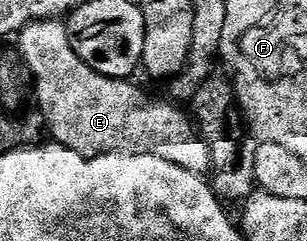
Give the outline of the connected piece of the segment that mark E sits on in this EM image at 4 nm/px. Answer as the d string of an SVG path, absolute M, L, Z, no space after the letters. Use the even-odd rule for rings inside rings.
M65 21L27 22L18 31L16 41L18 54L34 77L37 109L42 110L49 137L54 137L51 139L57 145L66 146L85 158L95 158L98 154L151 154L185 170L202 172L207 169L208 151L187 111L179 108L173 101L157 102L156 99L149 98L140 87L133 86L133 81L109 78L88 68L88 64L84 64L84 60L80 60L80 56L76 56L76 52L70 47Z

